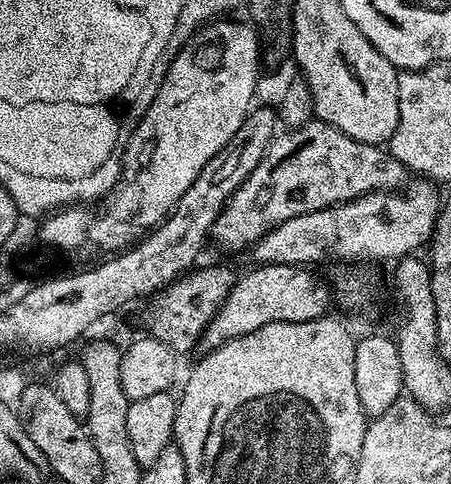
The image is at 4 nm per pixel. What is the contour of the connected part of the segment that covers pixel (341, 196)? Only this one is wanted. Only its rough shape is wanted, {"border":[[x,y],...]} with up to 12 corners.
{"border":[[312,118],[271,137],[211,227],[227,252],[408,183],[386,148]]}

